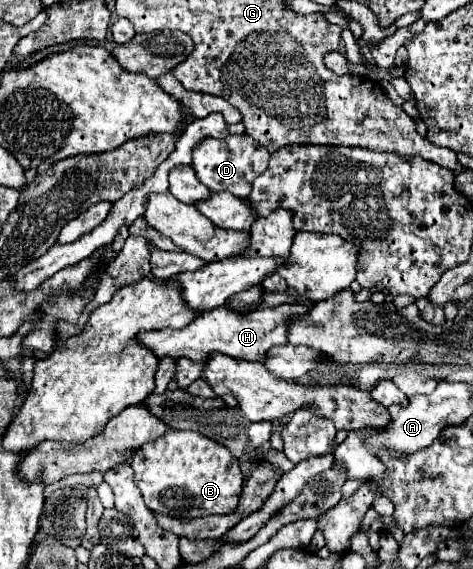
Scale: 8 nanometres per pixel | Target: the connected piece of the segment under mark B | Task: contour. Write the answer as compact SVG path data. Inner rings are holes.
M170 429L164 437L144 443L132 457L134 483L144 503L154 511L180 519L232 513L242 493L244 477L238 471L238 459L224 445L202 437L196 431Z

